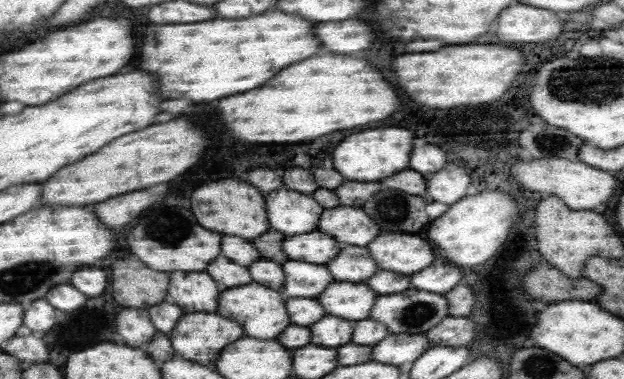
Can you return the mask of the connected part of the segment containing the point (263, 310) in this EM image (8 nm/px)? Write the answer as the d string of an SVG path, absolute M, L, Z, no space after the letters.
M256 282L240 288L230 288L224 290L224 300L220 300L220 316L232 316L232 320L240 320L240 324L248 328L248 336L256 336L260 340L272 340L290 325L291 316L286 314L284 296L283 293L280 294Z

